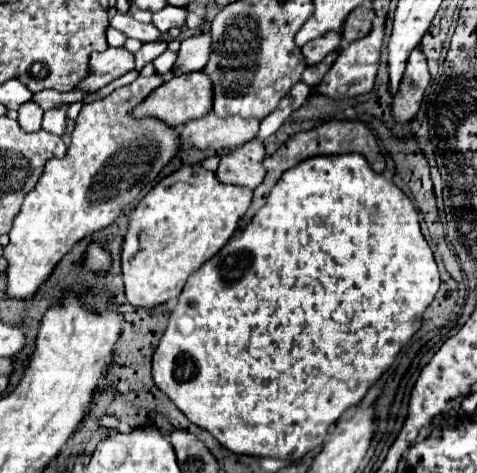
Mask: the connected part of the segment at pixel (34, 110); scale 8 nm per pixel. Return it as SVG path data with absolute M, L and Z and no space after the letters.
M30 102L30 104L22 104L20 110L18 110L18 122L20 126L26 130L26 132L36 132L40 130L40 124L42 124L42 108L36 104L36 102Z

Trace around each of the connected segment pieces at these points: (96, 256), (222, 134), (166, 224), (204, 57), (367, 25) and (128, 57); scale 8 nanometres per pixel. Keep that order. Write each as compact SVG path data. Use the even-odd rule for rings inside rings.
M90 244L88 246L88 252L86 252L86 268L88 270L104 272L104 270L110 268L110 264L112 264L112 258L110 258L108 250L104 250L98 244Z
M212 114L192 120L180 128L180 138L186 148L196 146L200 150L234 150L258 136L260 120L228 116L218 118Z
M200 164L182 166L160 180L128 218L128 232L122 244L122 278L128 302L152 308L178 298L188 276L216 256L232 238L250 200L250 188L222 184L216 172Z
M202 32L202 34L196 34L196 36L182 40L178 60L174 64L174 76L202 70L208 64L210 46L212 46L212 34L210 32Z
M356 8L348 14L346 22L344 22L344 28L342 28L342 36L344 36L344 42L354 42L354 40L360 40L364 38L370 28L372 28L372 20L374 20L374 10L372 8Z
M108 48L104 52L94 52L88 64L88 76L78 84L84 92L98 92L112 80L134 70L134 54L124 48Z

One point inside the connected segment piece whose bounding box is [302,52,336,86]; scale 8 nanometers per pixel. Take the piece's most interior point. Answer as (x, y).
(312, 76)

